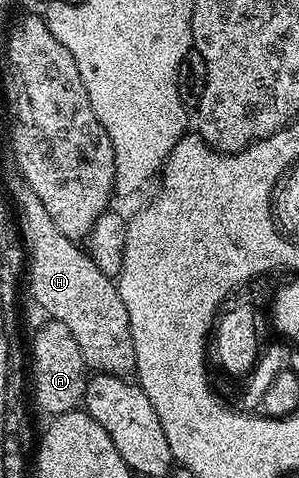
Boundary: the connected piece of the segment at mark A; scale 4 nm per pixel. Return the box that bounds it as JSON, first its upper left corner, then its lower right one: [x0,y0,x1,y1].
[31,318,87,417]

